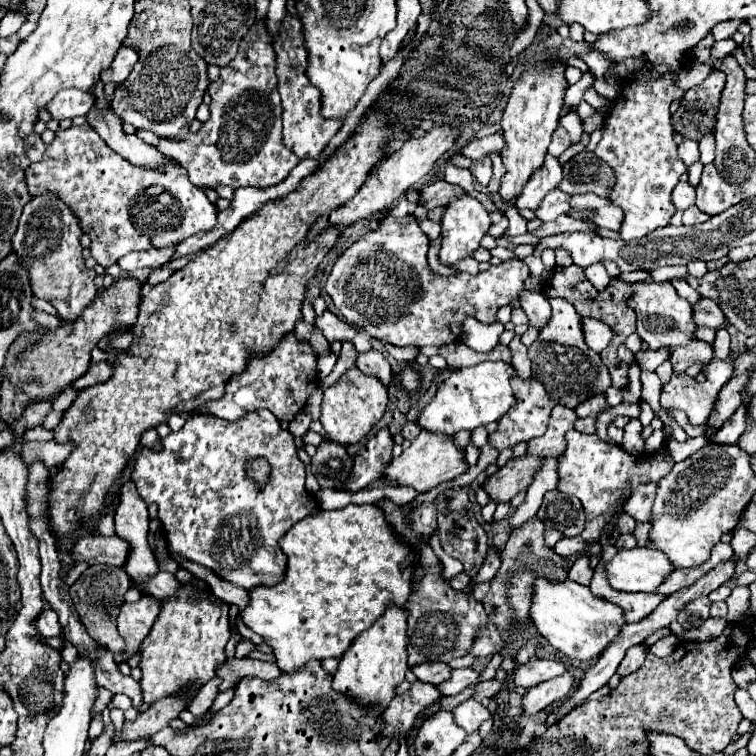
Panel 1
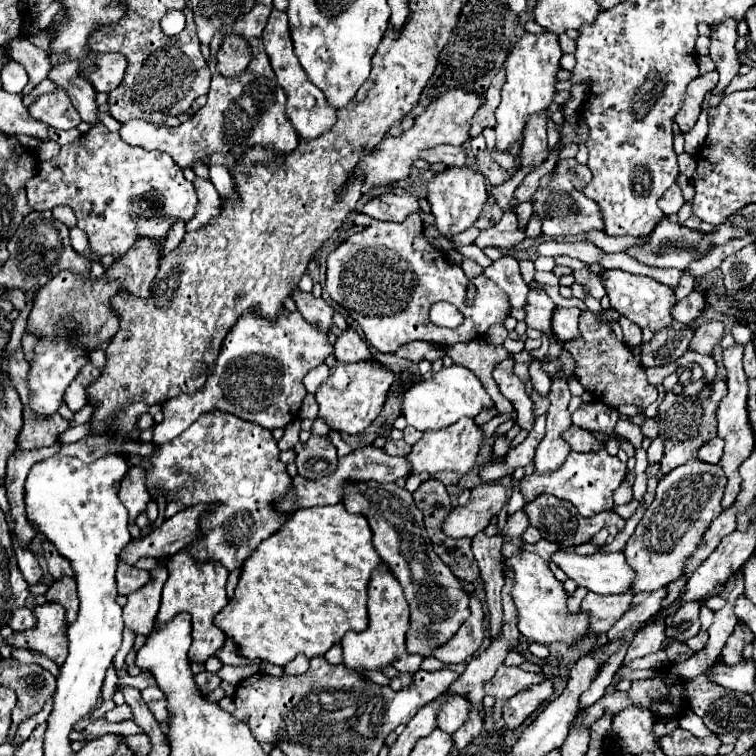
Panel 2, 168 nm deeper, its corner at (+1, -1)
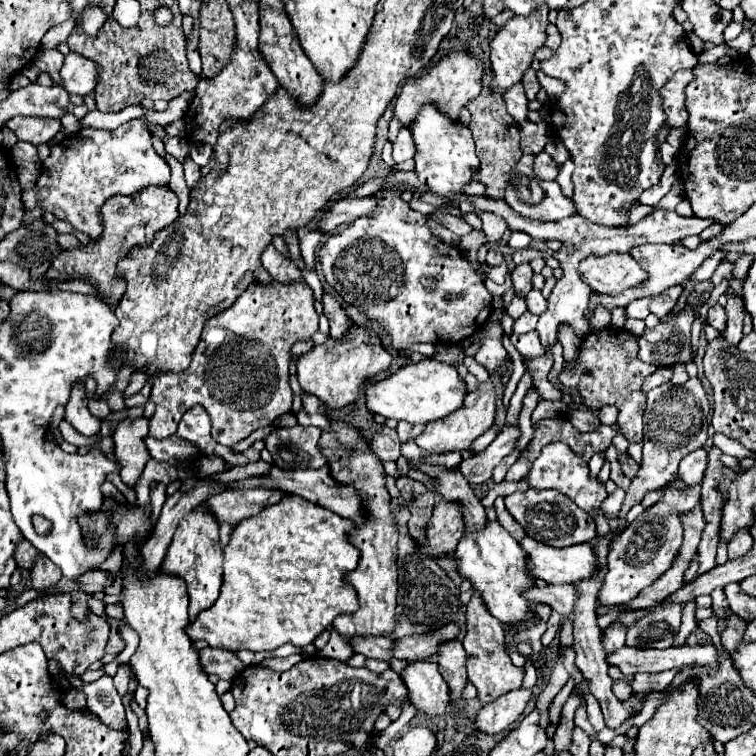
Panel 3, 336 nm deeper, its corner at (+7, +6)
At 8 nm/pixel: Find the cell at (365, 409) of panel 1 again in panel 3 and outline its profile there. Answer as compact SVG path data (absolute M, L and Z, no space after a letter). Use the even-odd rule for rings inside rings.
M353 325L351 333L355 337L345 337L341 341L329 339L325 345L315 345L315 349L301 355L301 359L297 361L297 379L301 383L301 389L309 395L315 395L323 405L331 409L353 405L361 393L361 387L391 365L389 351L383 349L381 341L375 335L359 329L357 325Z

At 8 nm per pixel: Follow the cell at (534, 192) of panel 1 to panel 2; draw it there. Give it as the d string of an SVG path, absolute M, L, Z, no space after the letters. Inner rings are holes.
M539 112L527 118L527 126L523 132L521 164L541 166L545 158L547 158L547 114Z

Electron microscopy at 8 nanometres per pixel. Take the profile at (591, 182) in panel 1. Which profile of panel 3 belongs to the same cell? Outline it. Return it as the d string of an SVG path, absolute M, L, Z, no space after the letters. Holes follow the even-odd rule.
M541 151L541 153L535 157L533 169L535 169L535 175L537 175L539 179L547 179L547 181L555 181L557 175L559 175L557 163L555 163L553 157L547 155L545 151Z

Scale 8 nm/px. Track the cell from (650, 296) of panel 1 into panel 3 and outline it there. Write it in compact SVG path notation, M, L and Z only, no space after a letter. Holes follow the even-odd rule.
M629 253L587 257L581 261L579 271L591 289L605 295L619 295L621 291L641 285L647 279L645 269Z

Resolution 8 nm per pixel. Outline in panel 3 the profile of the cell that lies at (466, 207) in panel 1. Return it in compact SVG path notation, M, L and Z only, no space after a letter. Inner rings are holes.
M423 107L411 127L417 145L415 155L415 175L431 193L453 203L453 197L463 195L463 189L473 183L473 175L479 169L479 159L475 155L475 143L471 131L461 123L453 123L435 107Z

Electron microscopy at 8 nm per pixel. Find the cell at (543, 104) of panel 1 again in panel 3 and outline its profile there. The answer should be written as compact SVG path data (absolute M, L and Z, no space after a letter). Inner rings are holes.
M541 7L531 17L515 15L513 19L509 19L499 29L499 33L495 35L495 39L491 41L491 69L493 69L491 89L495 93L503 95L505 91L509 91L509 87L513 87L513 83L521 83L523 81L525 71L531 67L531 63L535 59L535 51L545 45L545 29L549 25L547 13L549 13L549 9Z

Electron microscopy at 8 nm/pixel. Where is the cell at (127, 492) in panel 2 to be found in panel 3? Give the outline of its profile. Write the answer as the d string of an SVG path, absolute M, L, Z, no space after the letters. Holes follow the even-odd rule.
M139 417L135 421L131 419L121 421L117 431L113 433L115 459L121 467L119 475L121 475L121 481L131 489L135 487L147 461L151 459L143 443L143 437L147 437L147 431L149 431L149 421Z

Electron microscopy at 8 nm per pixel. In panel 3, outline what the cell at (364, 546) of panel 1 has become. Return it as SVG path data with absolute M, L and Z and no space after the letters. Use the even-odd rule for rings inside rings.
M293 495L285 497L275 505L265 507L255 517L243 519L231 531L231 541L225 549L225 573L221 595L213 607L201 611L197 621L185 627L193 641L207 641L209 647L219 647L227 651L275 651L277 647L291 643L295 647L305 647L317 639L321 631L331 627L333 619L345 613L353 613L359 607L355 587L345 581L345 575L353 571L359 563L361 551L349 543L349 531L353 521L339 517L337 513L317 507L315 503L305 503L305 499Z

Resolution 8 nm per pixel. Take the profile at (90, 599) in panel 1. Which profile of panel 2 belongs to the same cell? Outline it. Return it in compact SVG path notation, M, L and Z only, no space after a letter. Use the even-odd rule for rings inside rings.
M63 576L59 580L55 580L49 590L45 592L45 598L49 602L57 602L67 610L67 622L75 622L75 614L79 610L79 600L75 594L75 580L69 576Z

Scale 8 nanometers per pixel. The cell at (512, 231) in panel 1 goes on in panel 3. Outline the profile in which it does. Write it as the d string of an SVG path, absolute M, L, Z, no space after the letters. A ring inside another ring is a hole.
M481 211L479 217L483 219L483 233L485 233L485 237L487 237L489 243L493 243L493 241L497 241L497 239L503 237L503 233L505 233L507 227L505 227L505 221L499 215Z

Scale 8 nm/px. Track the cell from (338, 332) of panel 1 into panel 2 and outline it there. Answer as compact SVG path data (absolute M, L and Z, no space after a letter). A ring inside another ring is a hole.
M299 288L291 292L291 298L295 300L297 310L307 318L307 322L319 326L323 332L329 332L333 324L333 308L323 298L315 298L311 292L301 292Z

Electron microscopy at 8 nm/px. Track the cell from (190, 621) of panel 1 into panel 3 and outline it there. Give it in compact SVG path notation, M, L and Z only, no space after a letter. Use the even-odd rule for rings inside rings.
M201 507L193 509L179 521L175 537L161 565L161 573L185 581L189 595L189 621L193 621L199 611L209 609L217 601L219 587L223 583L223 553L219 549L219 523L209 511L203 511Z

